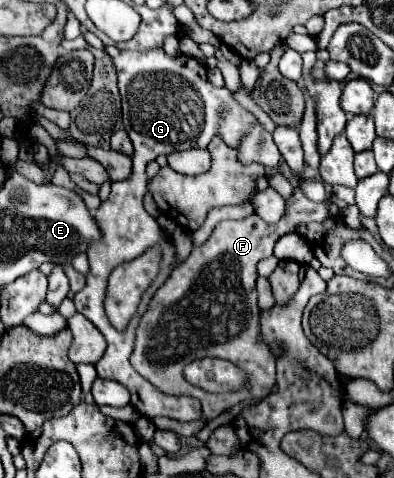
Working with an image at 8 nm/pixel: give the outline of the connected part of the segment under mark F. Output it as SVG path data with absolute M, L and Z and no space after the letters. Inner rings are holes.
M294 190L292 200L286 202L286 216L272 226L266 226L256 214L244 220L224 220L220 222L210 238L202 244L196 246L192 250L192 254L178 266L174 268L174 272L170 274L170 278L166 280L166 284L156 292L154 300L150 302L146 314L142 316L138 330L136 330L136 346L134 352L130 356L132 366L148 380L152 382L158 390L166 390L168 394L186 394L186 396L194 396L200 400L202 410L204 410L204 418L212 420L216 416L220 416L224 410L240 404L242 400L248 398L258 398L264 400L276 386L276 374L272 368L272 352L268 346L258 342L258 316L260 316L260 308L258 308L258 292L256 292L256 264L262 258L272 256L272 248L276 244L276 240L288 232L294 232L294 228L298 224L308 224L308 222L324 222L334 218L330 212L332 202L310 202L308 198L304 198L304 194L300 194L300 190ZM206 356L216 356L222 360L228 360L232 364L236 364L238 368L246 370L250 376L250 384L246 390L242 392L232 392L232 394L208 394L204 390L186 390L188 384L182 378L182 368L186 364L190 364L196 358L206 358ZM266 372L266 382L258 382L258 376L264 376Z

